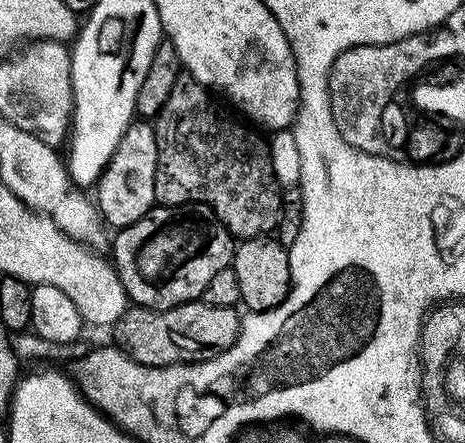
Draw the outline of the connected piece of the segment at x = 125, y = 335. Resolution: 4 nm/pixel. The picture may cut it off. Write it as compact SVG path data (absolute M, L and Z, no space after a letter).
M202 299L190 300L164 312L138 306L128 307L125 314L113 325L114 347L146 368L164 368L174 364L196 364L217 358L233 342L237 342L240 313L235 308L209 306Z

